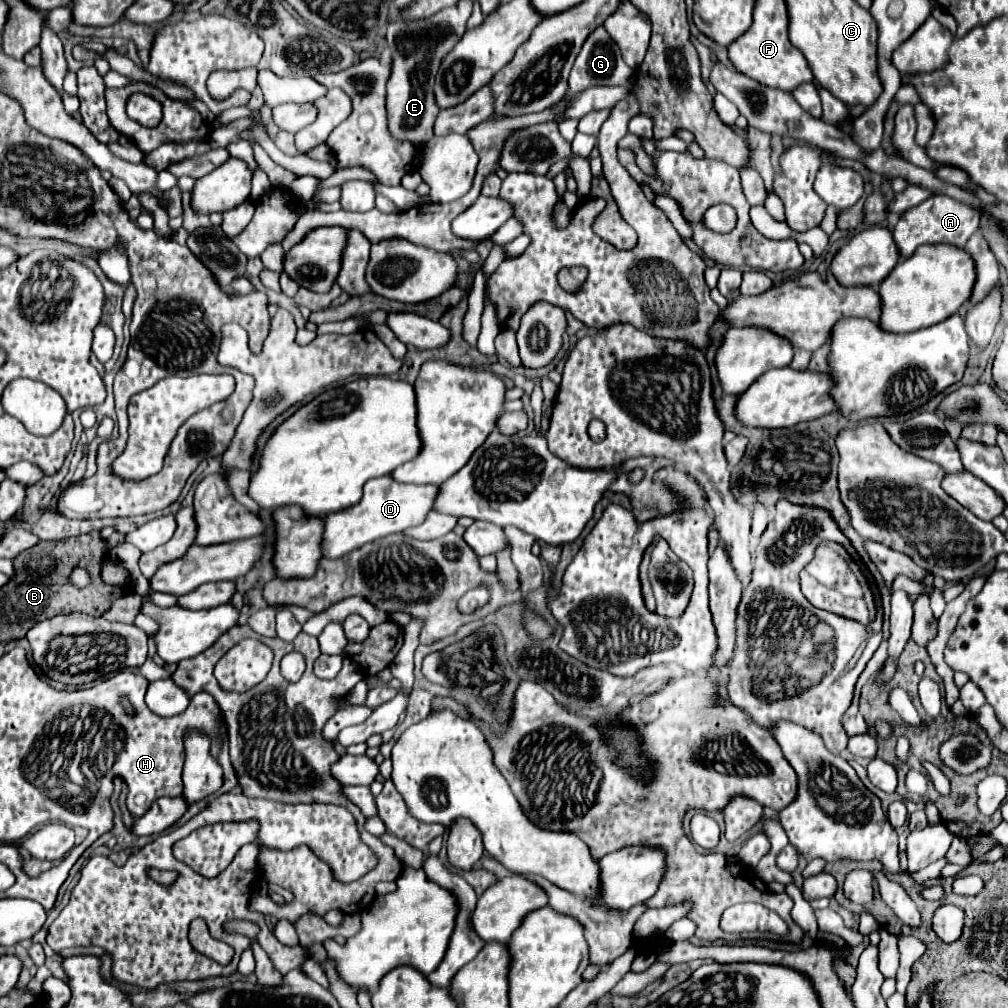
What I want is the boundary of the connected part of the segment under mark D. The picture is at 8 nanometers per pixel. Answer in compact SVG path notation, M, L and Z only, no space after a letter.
M383 475L367 481L367 485L363 487L363 499L357 505L325 517L323 555L329 559L343 557L345 553L355 551L369 541L421 525L427 513L433 509L437 495L439 495L439 485L399 483L391 475Z

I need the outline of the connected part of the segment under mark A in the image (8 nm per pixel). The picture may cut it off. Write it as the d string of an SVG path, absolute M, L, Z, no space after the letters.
M931 195L927 201L923 201L921 205L907 209L901 219L897 221L895 229L893 229L893 237L895 243L899 247L901 257L909 257L913 255L913 251L919 245L927 245L927 243L949 243L955 247L965 247L967 239L979 229L979 211L971 209L969 205L963 205L961 201L955 201L951 197L943 197L943 195Z

